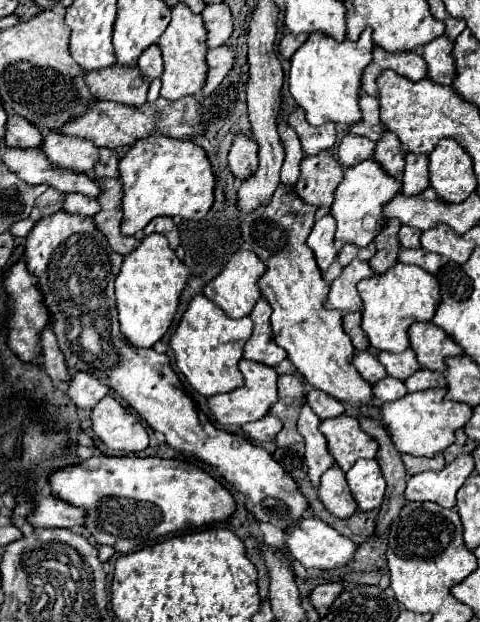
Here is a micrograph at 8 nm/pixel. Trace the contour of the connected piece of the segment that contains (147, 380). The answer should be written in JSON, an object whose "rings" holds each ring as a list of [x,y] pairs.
{"rings":[[[58,210],[56,214],[38,220],[26,236],[24,258],[28,272],[38,278],[44,304],[50,312],[50,326],[72,374],[82,370],[96,376],[108,388],[118,392],[156,432],[162,432],[168,446],[184,456],[194,454],[198,460],[214,466],[222,478],[244,494],[246,508],[258,522],[270,522],[286,530],[286,546],[290,554],[306,568],[330,570],[352,560],[356,544],[320,518],[304,516],[308,510],[306,498],[292,476],[288,476],[264,448],[250,444],[244,436],[216,428],[182,390],[178,374],[172,370],[166,354],[158,354],[152,348],[136,348],[126,342],[118,330],[114,296],[114,280],[120,274],[124,258],[110,248],[106,236],[96,228],[94,218]]]}

